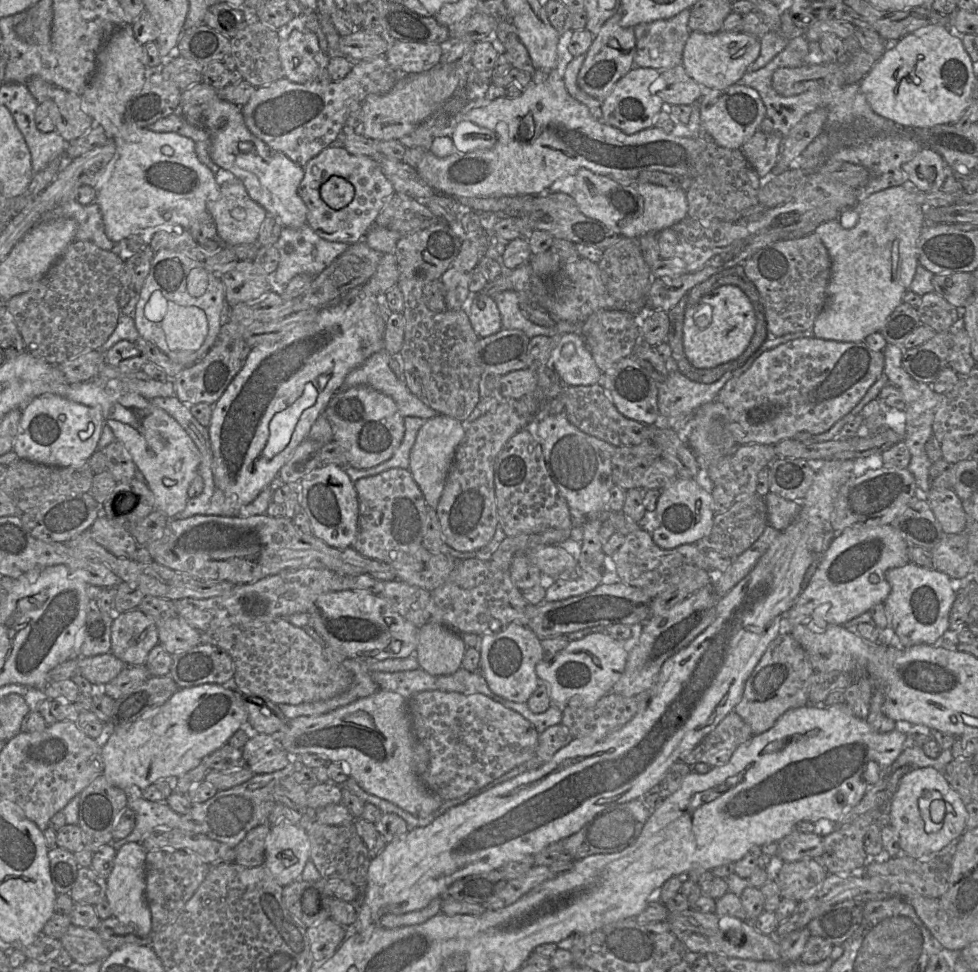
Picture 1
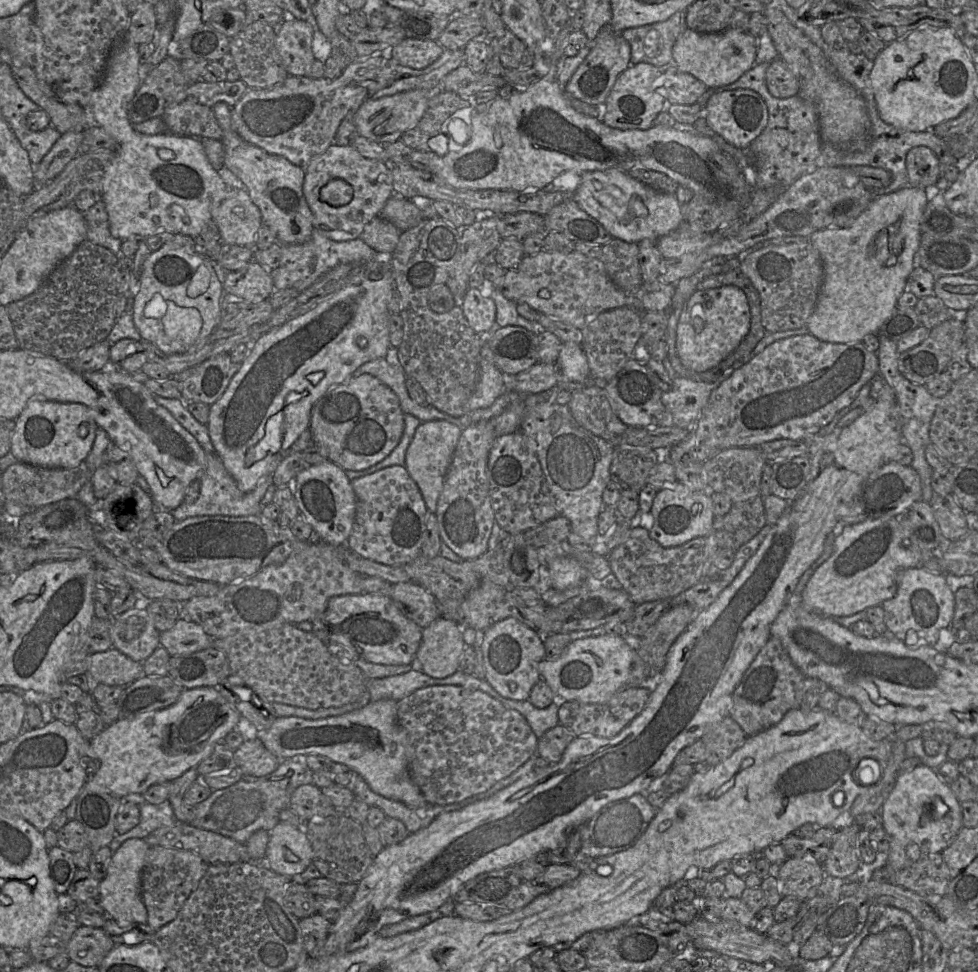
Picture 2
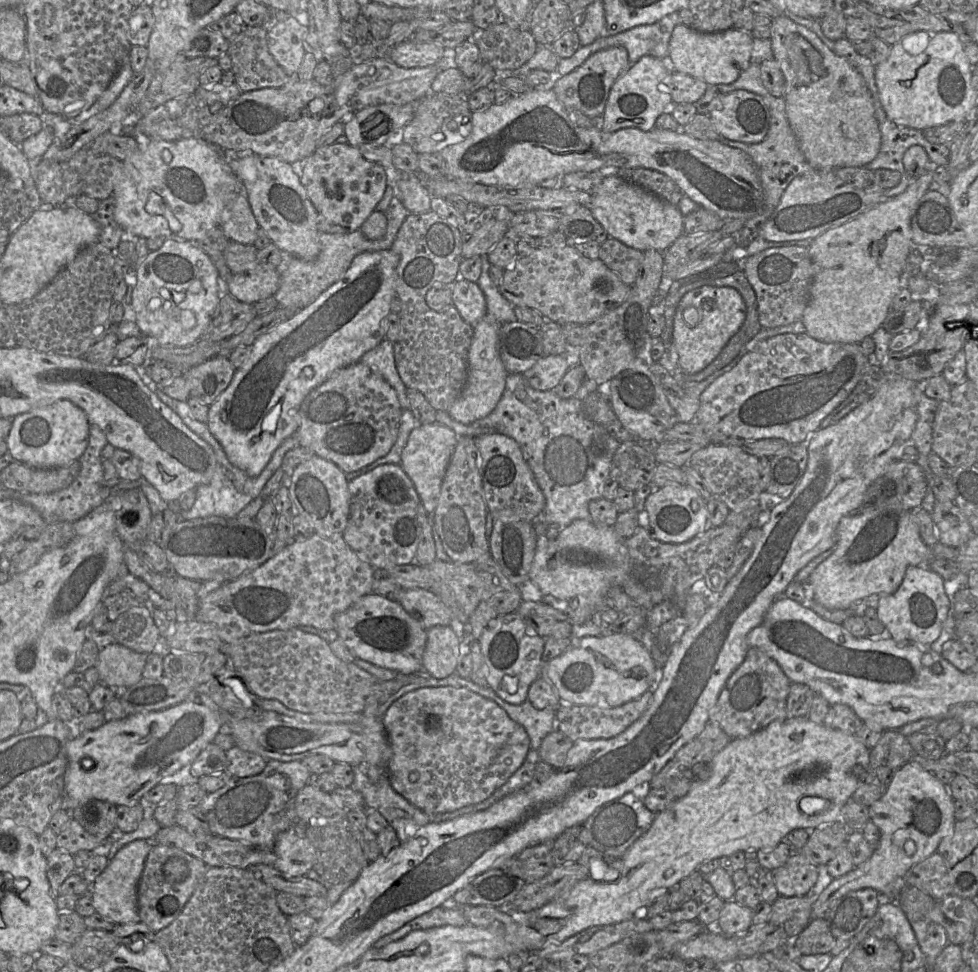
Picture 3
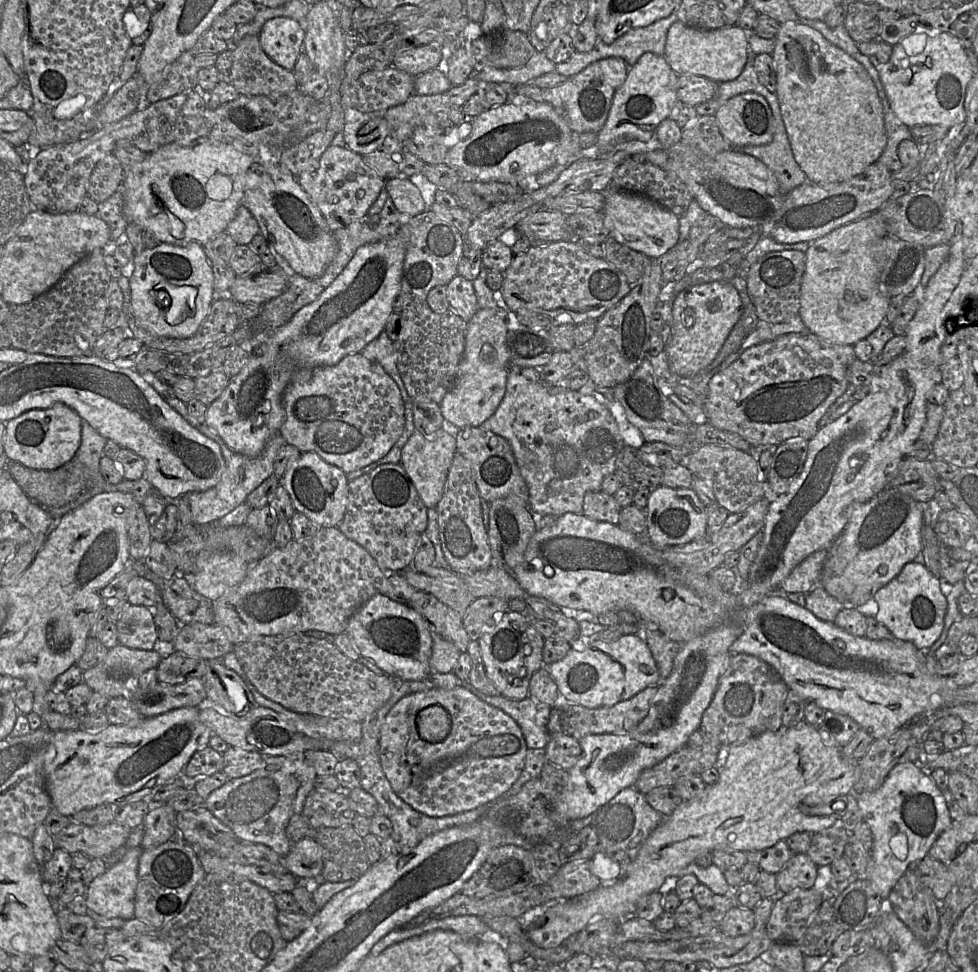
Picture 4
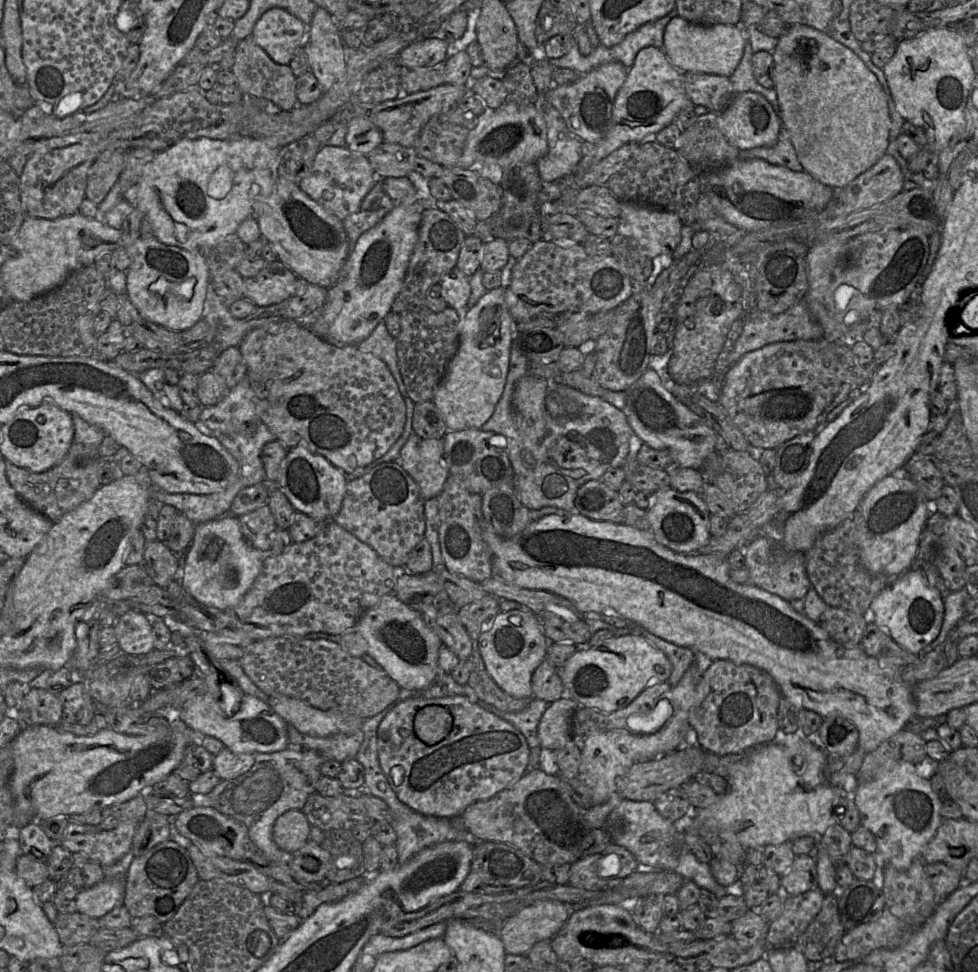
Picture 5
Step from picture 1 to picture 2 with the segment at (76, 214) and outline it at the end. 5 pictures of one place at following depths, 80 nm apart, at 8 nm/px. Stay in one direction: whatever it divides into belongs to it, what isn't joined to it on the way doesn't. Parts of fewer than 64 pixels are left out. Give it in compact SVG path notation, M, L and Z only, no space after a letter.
M100 198L89 210L83 213L87 234L86 240L109 249L114 254L120 251L122 240L111 235L108 214Z

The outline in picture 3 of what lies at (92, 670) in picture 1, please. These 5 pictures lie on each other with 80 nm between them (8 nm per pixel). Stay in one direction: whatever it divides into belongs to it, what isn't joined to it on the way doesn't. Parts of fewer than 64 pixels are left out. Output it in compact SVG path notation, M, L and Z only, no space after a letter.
M117 642L108 645L100 650L95 665L99 683L119 691L136 684L142 679L148 657Z

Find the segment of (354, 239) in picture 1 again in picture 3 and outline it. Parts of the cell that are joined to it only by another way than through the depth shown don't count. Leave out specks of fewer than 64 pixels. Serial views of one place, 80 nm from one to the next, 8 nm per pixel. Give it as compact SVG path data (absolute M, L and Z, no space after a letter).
M347 144L318 147L299 167L300 180L319 214L319 231L350 233L359 230L376 210L387 187L384 168L366 160L360 149Z

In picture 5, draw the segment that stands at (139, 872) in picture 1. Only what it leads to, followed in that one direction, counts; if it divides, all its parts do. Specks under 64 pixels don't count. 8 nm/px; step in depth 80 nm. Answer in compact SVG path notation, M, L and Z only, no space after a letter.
M105 878L78 893L77 912L99 920L116 906L123 905L124 891L125 878Z

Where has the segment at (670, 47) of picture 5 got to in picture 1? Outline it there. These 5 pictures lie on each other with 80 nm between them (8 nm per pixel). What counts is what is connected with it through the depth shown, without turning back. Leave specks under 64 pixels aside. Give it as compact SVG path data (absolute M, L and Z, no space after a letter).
M720 31L714 34L691 32L682 56L686 73L701 86L724 89L737 83L760 54L760 39L746 33Z

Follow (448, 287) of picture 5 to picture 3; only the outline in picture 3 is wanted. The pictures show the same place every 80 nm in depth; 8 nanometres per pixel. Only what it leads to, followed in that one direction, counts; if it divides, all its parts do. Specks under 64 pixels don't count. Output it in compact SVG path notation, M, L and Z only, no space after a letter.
M458 278L447 285L452 286L452 306L469 325L474 327L487 315L485 296L477 283Z

